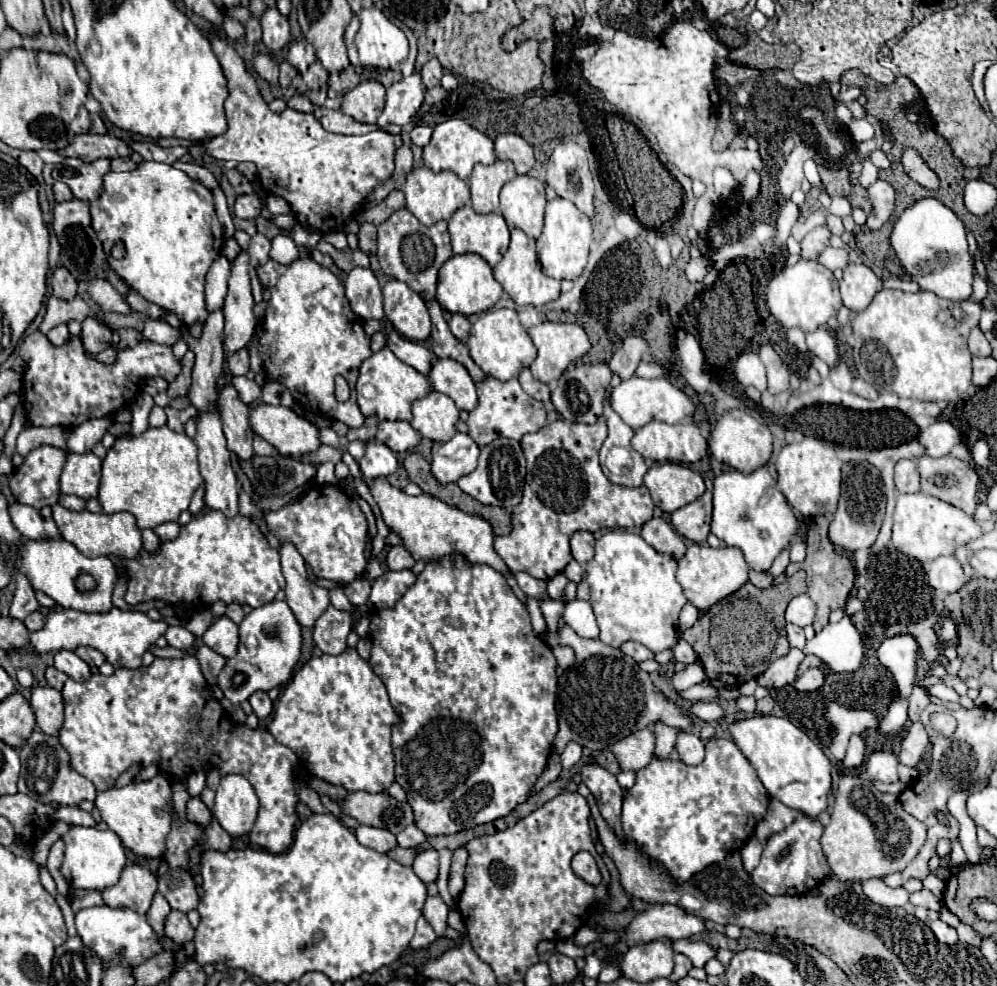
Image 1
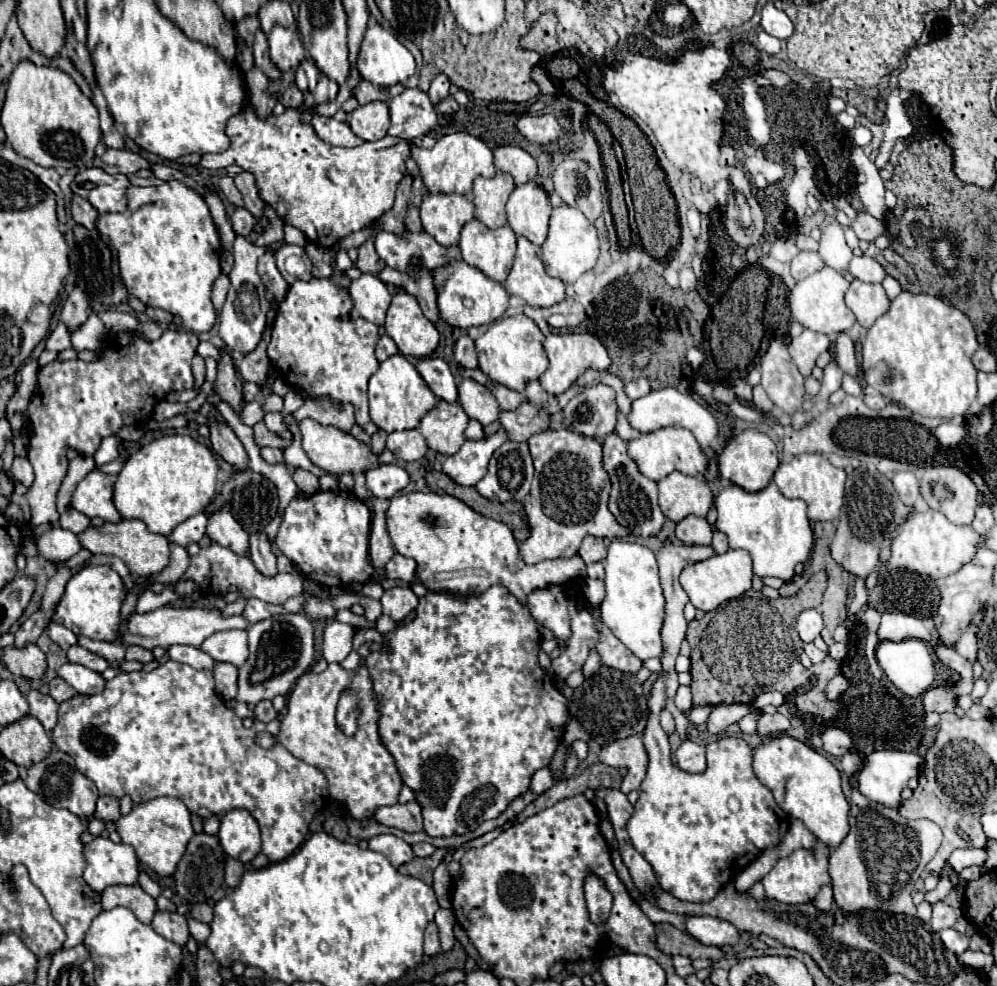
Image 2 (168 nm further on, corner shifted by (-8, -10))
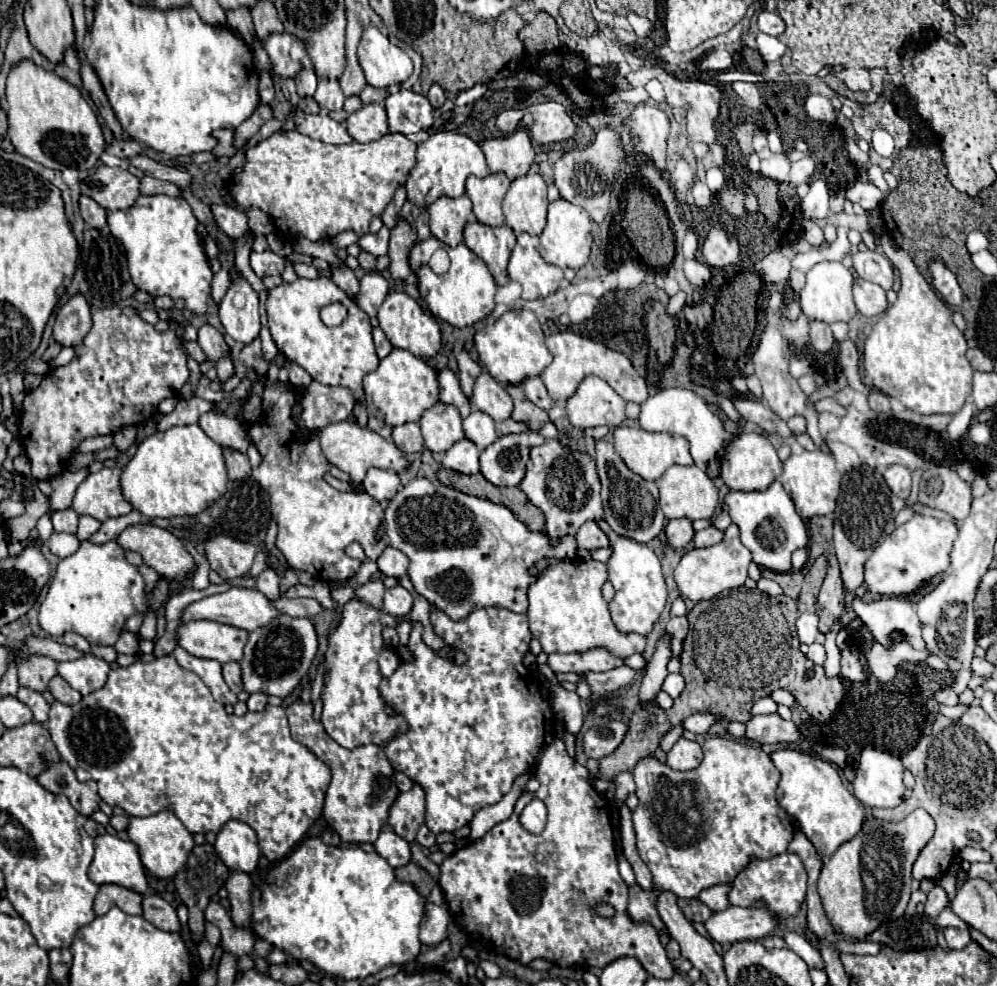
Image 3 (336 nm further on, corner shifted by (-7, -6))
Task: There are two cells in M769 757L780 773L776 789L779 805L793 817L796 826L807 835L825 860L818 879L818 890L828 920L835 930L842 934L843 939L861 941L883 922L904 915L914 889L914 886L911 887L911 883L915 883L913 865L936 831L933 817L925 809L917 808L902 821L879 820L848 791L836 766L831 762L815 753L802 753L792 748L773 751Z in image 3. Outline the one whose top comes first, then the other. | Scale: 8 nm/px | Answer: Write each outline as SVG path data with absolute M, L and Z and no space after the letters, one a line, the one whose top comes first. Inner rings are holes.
M788 748L773 751L769 757L780 773L776 789L779 805L793 817L819 855L824 860L830 858L842 843L862 829L867 809L848 791L836 766L815 753Z
M923 808L898 822L879 820L867 812L862 829L825 859L818 879L819 896L828 920L843 939L861 941L883 922L904 915L914 889L913 865L935 831L935 820Z

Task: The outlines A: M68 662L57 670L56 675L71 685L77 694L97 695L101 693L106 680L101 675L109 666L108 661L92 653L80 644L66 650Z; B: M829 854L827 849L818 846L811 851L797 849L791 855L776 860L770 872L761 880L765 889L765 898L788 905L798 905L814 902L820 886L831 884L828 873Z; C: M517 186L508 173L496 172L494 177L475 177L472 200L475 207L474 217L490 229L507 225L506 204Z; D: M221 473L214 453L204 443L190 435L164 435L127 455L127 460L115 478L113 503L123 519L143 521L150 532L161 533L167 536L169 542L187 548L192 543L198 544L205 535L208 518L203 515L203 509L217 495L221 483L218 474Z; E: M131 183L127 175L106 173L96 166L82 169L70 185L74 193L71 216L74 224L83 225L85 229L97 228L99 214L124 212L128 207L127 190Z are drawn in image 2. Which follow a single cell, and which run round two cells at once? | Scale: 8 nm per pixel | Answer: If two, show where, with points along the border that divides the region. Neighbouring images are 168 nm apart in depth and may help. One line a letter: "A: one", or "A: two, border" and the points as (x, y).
A: two, border (68, 662), (83, 664), (101, 673)
B: one
C: one
D: two, border (202, 512), (197, 512), (180, 522), (166, 535)
E: two, border (74, 194), (85, 198), (99, 213)

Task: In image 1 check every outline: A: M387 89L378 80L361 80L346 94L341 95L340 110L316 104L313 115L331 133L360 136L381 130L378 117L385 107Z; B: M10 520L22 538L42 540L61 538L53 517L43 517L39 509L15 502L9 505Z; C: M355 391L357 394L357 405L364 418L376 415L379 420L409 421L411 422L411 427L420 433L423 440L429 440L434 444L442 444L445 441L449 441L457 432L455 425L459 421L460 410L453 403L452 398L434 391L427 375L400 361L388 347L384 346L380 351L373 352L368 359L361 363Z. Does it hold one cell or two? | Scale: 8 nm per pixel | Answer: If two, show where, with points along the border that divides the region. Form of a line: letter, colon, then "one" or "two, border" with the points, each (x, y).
A: two, border (340, 109), (361, 122), (376, 124)
B: one
C: two, border (433, 390), (416, 398), (410, 404), (411, 422)

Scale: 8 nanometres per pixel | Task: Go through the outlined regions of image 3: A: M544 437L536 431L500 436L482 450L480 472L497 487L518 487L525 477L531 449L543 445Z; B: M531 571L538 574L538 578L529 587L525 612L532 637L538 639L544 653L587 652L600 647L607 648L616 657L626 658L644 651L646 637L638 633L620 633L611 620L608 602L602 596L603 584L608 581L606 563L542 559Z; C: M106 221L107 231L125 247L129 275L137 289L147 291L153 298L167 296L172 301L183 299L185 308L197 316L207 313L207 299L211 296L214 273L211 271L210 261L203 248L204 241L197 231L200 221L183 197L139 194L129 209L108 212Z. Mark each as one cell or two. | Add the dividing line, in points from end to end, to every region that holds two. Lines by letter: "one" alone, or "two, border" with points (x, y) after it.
A: one
B: one
C: one

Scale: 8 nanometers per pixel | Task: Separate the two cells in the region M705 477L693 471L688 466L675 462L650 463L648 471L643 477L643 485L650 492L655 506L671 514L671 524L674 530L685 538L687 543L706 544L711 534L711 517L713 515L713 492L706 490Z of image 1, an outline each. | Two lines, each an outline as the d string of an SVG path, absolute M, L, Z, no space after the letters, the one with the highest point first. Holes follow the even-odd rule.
M667 461L664 463L650 463L648 471L643 477L643 485L650 492L650 497L655 506L666 513L672 514L676 509L680 509L680 507L684 507L684 505L688 505L688 503L700 498L706 490L704 480L705 477L698 471L693 471L688 466Z
M705 490L696 501L673 511L670 522L687 543L706 544L711 534L712 515L713 492Z

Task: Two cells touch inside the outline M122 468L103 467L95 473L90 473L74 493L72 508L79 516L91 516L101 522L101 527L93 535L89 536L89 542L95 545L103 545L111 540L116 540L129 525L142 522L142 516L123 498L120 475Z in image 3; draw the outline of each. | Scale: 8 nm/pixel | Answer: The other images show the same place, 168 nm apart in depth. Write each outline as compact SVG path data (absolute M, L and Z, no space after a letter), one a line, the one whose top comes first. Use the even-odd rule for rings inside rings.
M109 467L90 473L74 493L73 510L79 516L91 516L99 522L131 513L134 509L122 495L121 473L122 468Z
M135 510L124 517L107 519L101 522L100 529L90 535L88 540L95 545L103 545L111 540L116 540L119 533L122 533L129 525L139 524L142 521L142 516Z

